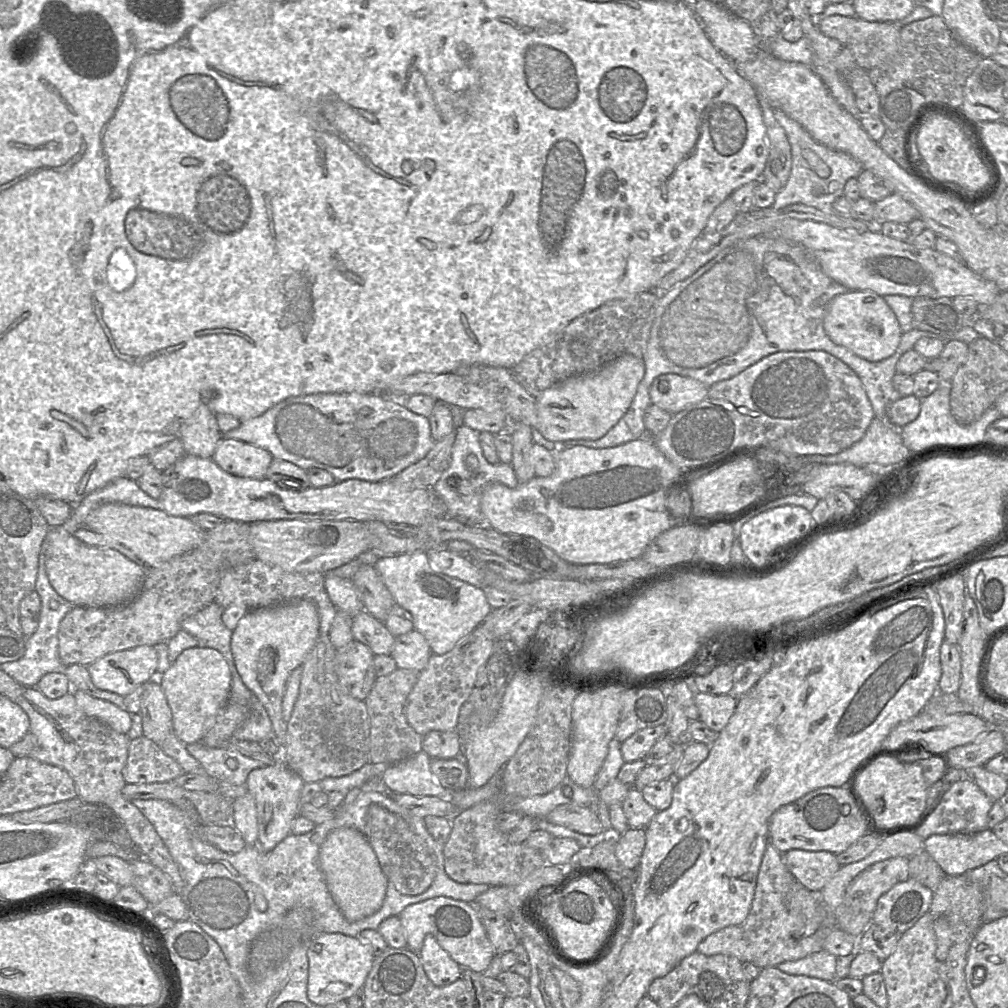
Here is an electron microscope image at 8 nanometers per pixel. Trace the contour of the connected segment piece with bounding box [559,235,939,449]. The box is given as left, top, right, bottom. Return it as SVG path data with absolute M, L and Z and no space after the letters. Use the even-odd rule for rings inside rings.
M759 235L724 248L694 274L658 294L657 309L643 355L645 374L623 418L601 438L567 440L559 443L561 449L573 446L602 449L646 437L647 430L643 417L645 410L652 403L650 387L659 375L679 374L711 386L732 378L762 358L780 351L826 351L837 357L860 378L875 417L887 427L897 427L890 423L886 415L887 407L903 397L892 384L892 379L897 373L896 364L904 353L914 348L914 344L920 338L939 337L931 332L912 329L902 334L900 344L891 357L879 362L869 362L835 343L824 330L824 318L829 303L835 296L847 291L849 290L845 286L828 277L802 246L778 236Z

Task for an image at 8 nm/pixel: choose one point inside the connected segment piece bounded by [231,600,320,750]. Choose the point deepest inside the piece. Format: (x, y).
(268, 643)

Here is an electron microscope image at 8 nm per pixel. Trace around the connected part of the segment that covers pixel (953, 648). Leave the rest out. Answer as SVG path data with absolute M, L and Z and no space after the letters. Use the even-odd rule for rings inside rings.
M944 639L940 647L942 675L939 681L939 692L957 694L961 684L961 658L957 644Z

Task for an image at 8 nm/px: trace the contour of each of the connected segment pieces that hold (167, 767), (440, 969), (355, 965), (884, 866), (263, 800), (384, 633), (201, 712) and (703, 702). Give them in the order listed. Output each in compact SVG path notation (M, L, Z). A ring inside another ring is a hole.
M143 735L130 740L127 762L122 771L127 784L167 782L184 773L185 771L178 762L165 754L159 745L152 740Z
M432 935L425 936L418 955L427 977L435 986L448 986L461 977L461 967L439 946Z
M319 933L307 943L308 982L307 997L317 1006L325 1007L346 1001L362 989L374 960L369 947L359 937L341 933Z
M895 857L868 867L848 885L845 904L853 911L873 914L878 899L884 893L910 878L908 860L909 858Z
M278 759L272 765L255 768L248 774L244 786L255 802L258 823L257 845L262 851L272 851L291 833L292 821L299 814L299 798L304 783L282 759Z
M365 609L353 617L352 634L355 640L369 647L374 655L391 655L395 637L382 621Z
M191 647L182 651L157 680L172 713L174 734L184 744L201 741L230 696L232 677L226 659L215 649Z
M702 692L695 693L694 700L699 710L699 720L717 734L728 724L738 701L730 694L713 695Z

